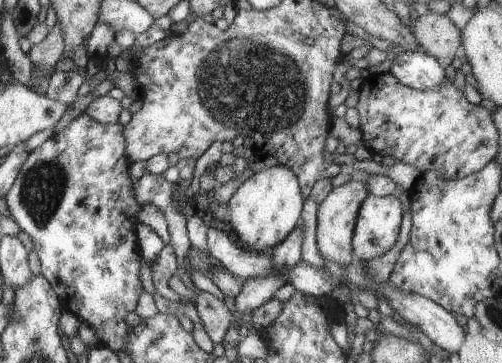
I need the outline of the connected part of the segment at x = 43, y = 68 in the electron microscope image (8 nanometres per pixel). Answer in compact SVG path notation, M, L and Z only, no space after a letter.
M58 24L48 32L43 41L30 48L28 52L32 64L30 86L35 91L47 88L57 62L62 59L63 49L64 38Z

